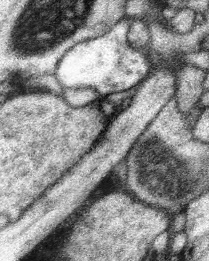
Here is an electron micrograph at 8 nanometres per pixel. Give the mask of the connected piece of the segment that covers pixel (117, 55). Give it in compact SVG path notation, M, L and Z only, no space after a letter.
M124 17L110 31L104 35L76 43L74 47L68 49L68 53L62 55L58 61L58 67L54 71L56 81L64 89L94 89L96 93L108 97L110 93L116 91L128 91L136 85L140 85L152 71L154 67L154 57L146 49L136 49L128 43L128 31L130 31L130 19Z

